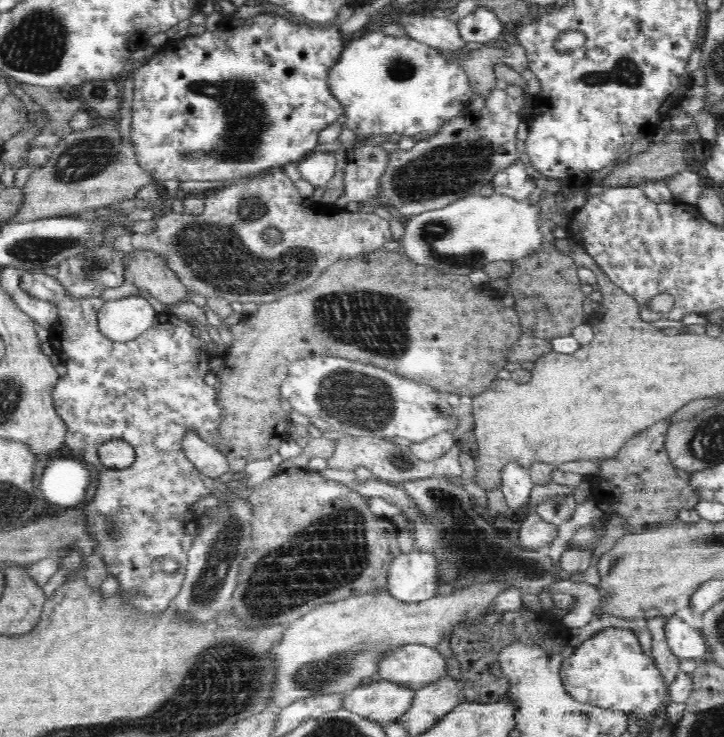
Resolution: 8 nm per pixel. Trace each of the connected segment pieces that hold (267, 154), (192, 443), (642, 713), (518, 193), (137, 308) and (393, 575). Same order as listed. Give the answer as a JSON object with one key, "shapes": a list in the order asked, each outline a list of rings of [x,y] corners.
{"shapes":[[[[259,13],[244,22],[228,22],[224,20],[221,27],[214,32],[204,32],[200,35],[188,35],[182,39],[171,40],[158,48],[153,56],[144,65],[134,71],[131,76],[134,80],[133,111],[130,130],[130,139],[134,143],[132,152],[136,153],[136,159],[154,180],[161,184],[166,180],[238,180],[238,177],[258,174],[263,169],[275,169],[276,166],[299,162],[308,156],[312,149],[319,144],[319,132],[326,126],[330,126],[336,118],[343,114],[343,106],[329,91],[329,72],[337,63],[344,43],[342,33],[336,28],[310,28],[307,25],[295,24],[290,20],[273,13]]],[[[195,432],[186,434],[182,448],[194,466],[210,478],[220,478],[229,470],[228,459],[216,447],[206,444]]],[[[606,627],[592,634],[576,646],[575,651],[562,662],[560,676],[565,689],[576,700],[600,709],[631,714],[636,719],[645,719],[654,715],[656,710],[664,704],[664,700],[670,696],[660,669],[654,663],[653,657],[644,653],[636,632],[632,629]]],[[[520,159],[508,168],[503,168],[492,177],[494,192],[512,197],[514,200],[529,200],[530,194],[536,190],[535,179],[526,172],[527,162]]],[[[142,296],[110,300],[97,314],[99,331],[114,342],[128,342],[152,328],[157,312]]],[[[415,549],[411,553],[400,553],[392,560],[387,572],[387,591],[402,602],[422,602],[434,597],[438,586],[438,575],[436,570],[436,559],[429,552]]]]}

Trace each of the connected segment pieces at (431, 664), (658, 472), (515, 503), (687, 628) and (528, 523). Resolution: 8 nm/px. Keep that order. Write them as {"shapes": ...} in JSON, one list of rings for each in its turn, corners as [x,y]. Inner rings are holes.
{"shapes":[[[[398,646],[378,664],[376,679],[388,680],[414,690],[446,675],[446,660],[435,647]]],[[[658,422],[646,432],[639,432],[616,453],[601,461],[600,470],[590,476],[593,493],[598,504],[608,504],[612,513],[621,516],[627,524],[628,534],[640,533],[646,525],[675,521],[680,510],[693,510],[699,496],[690,486],[690,471],[676,468],[665,449],[665,438],[670,422]]],[[[514,460],[506,463],[501,470],[501,490],[508,503],[509,509],[516,510],[526,506],[531,500],[531,492],[534,481],[530,476],[529,469]]],[[[667,617],[664,632],[671,651],[679,659],[702,661],[708,657],[708,646],[704,635],[679,617]]],[[[530,513],[520,526],[518,541],[524,549],[536,550],[541,546],[550,545],[558,536],[558,527],[546,522],[538,513]]]]}

